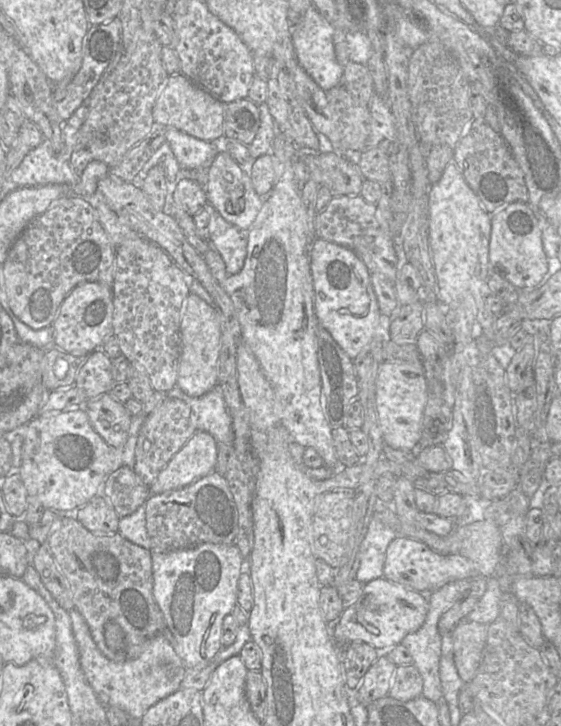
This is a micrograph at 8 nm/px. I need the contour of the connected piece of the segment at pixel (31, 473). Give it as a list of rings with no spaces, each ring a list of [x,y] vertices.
[[[82,409],[40,413],[26,424],[19,473],[27,496],[36,498],[44,509],[75,512],[101,491],[104,480],[122,466],[114,448],[93,429]]]

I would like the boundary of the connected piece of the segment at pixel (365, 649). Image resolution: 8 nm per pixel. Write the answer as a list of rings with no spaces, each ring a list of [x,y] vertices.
[[[353,642],[346,646],[343,664],[349,689],[358,689],[365,674],[380,654],[376,648],[362,642]]]

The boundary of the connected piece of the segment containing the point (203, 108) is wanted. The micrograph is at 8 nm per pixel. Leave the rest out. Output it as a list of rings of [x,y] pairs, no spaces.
[[[169,75],[152,109],[154,123],[172,126],[199,140],[212,143],[224,139],[224,106],[211,93],[192,82],[185,75]]]

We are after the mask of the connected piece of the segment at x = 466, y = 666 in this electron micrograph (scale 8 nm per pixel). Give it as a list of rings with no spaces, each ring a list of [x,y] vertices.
[[[468,618],[452,631],[454,662],[462,681],[468,684],[480,666],[486,645],[487,626]]]

